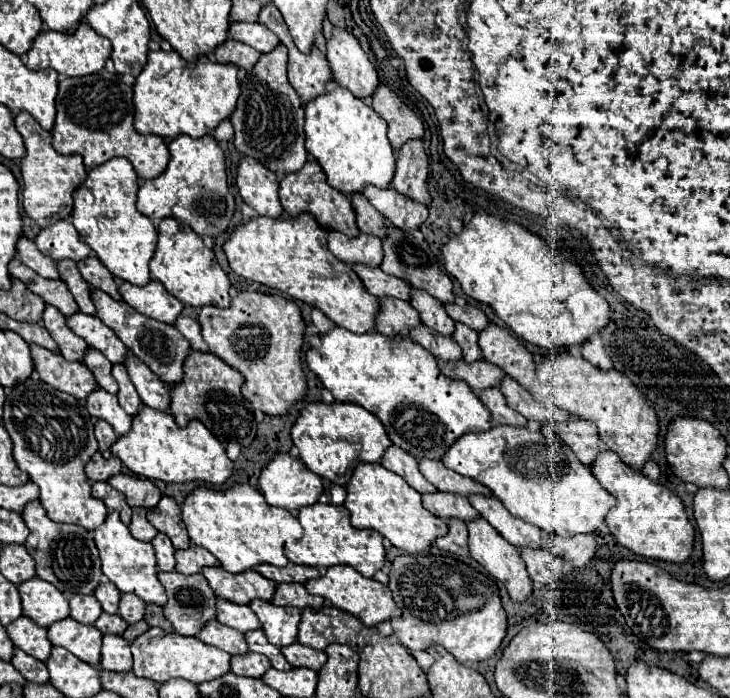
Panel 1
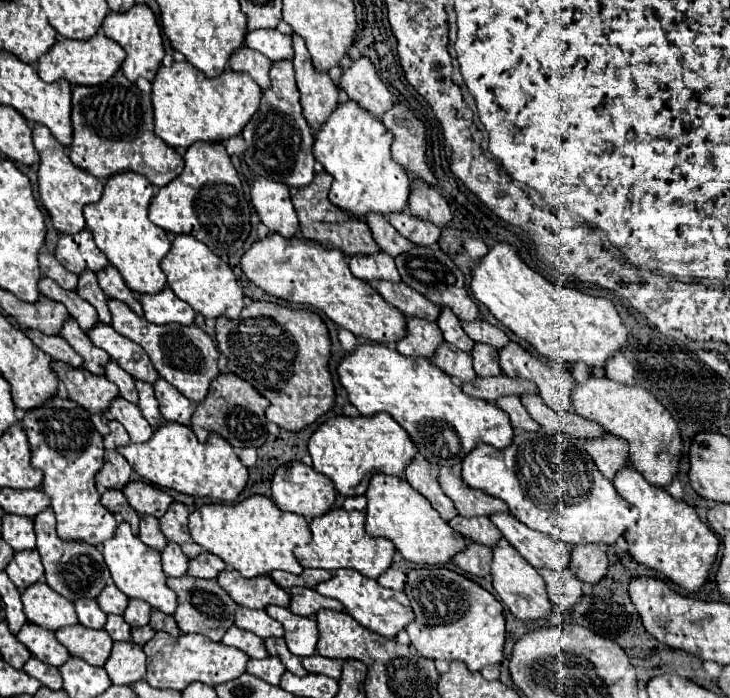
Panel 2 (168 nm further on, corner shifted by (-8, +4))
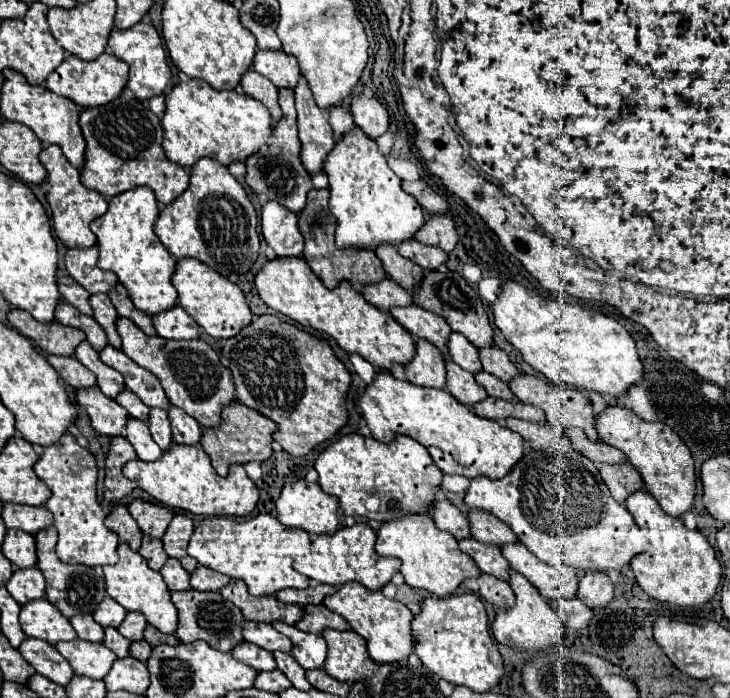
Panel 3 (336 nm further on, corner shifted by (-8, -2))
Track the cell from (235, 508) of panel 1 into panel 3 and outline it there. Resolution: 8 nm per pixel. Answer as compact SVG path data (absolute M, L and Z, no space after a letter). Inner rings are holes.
M260 513L252 519L236 521L226 517L206 517L198 523L194 529L194 535L188 543L188 553L204 567L214 569L218 573L224 573L232 579L242 579L248 585L250 595L276 595L282 589L306 589L310 585L310 579L302 574L302 567L312 567L312 541L310 535L302 529L288 529L284 527L276 517L268 513Z

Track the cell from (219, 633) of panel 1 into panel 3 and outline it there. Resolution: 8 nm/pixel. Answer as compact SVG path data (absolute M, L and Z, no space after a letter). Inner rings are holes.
M242 643L242 645L234 647L232 657L246 663L246 665L250 665L250 667L254 667L256 671L274 671L276 669L272 653L260 649L254 643Z

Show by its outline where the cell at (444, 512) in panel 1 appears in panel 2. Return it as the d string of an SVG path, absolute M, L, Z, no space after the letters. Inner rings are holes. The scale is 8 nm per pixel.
M456 515L448 523L450 523L450 527L454 531L462 533L464 537L468 537L472 541L488 545L488 547L494 547L496 541L502 537L502 533L498 533L498 529L490 521L490 517L472 517L472 519L466 519L462 515Z

